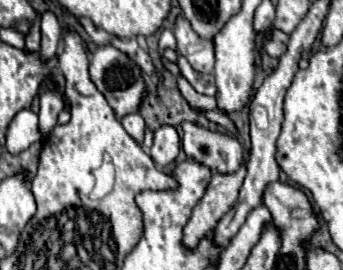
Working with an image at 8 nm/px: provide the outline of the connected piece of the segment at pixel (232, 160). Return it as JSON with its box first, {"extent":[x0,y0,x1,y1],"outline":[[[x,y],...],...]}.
{"extent":[182,122,244,174],"outline":[[[192,122],[182,124],[182,150],[188,158],[212,168],[218,174],[232,174],[244,162],[244,148],[234,136],[214,134]]]}

